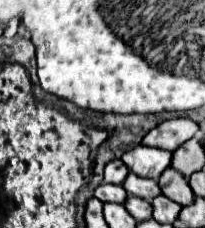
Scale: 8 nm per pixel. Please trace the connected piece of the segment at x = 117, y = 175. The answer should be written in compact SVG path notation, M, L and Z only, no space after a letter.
M116 159L116 161L110 161L106 167L104 167L104 183L118 183L122 185L124 179L128 175L128 169L126 165L122 163L122 159Z

